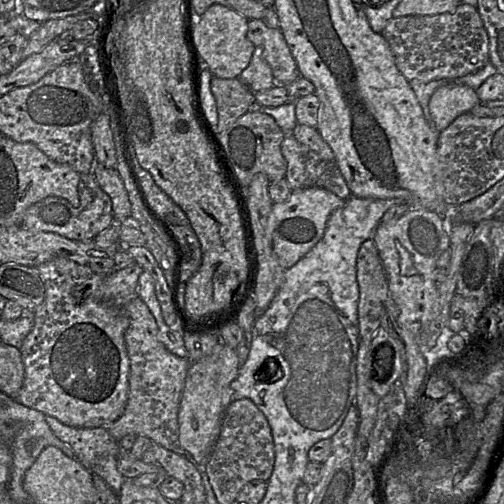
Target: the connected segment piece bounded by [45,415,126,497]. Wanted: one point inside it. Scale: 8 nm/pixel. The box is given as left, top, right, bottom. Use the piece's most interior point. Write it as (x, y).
(98, 451)

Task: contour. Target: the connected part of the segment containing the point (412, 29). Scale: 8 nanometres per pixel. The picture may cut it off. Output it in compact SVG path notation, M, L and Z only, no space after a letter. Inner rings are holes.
M466 3L453 13L392 17L381 34L408 81L452 80L477 72L489 61L488 33L477 8Z

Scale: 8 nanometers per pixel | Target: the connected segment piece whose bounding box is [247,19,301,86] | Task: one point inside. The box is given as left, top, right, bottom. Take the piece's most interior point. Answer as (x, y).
(276, 52)

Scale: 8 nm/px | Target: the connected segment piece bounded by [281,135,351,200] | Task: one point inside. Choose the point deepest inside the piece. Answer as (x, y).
(305, 169)

